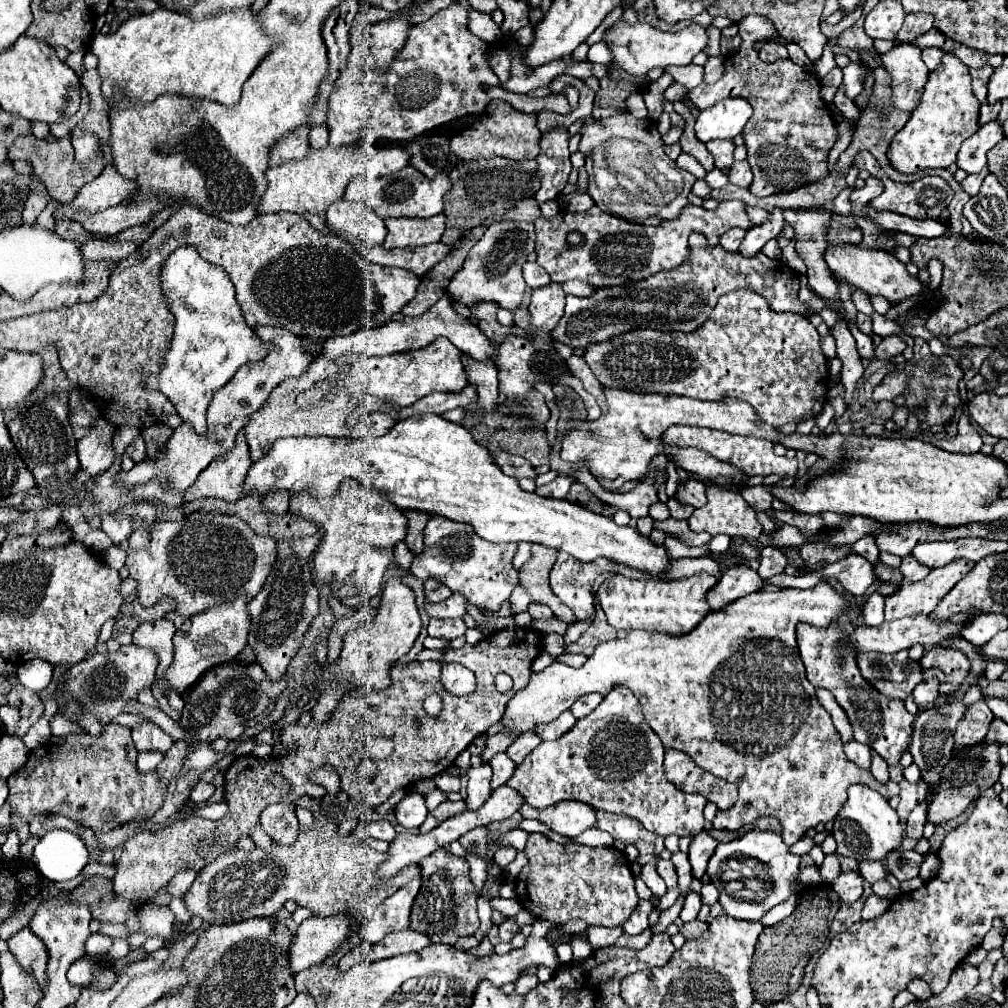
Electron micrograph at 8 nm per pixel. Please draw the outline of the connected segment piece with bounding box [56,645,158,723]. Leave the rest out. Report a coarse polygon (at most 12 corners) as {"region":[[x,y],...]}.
{"region":[[120,647],[70,667],[70,693],[110,723],[154,683],[156,653]]}

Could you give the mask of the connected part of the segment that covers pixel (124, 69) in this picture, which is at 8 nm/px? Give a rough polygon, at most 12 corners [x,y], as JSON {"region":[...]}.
{"region":[[158,7],[96,35],[102,95],[240,101],[272,49],[252,7]]}

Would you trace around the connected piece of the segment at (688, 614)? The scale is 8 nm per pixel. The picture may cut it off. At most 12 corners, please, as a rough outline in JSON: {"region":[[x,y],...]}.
{"region":[[708,573],[614,575],[596,597],[614,629],[680,637],[710,613]]}

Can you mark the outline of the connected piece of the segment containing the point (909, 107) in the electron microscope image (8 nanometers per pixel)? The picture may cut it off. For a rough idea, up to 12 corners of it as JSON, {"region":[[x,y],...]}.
{"region":[[914,45],[882,55],[892,105],[912,113],[928,81]]}

